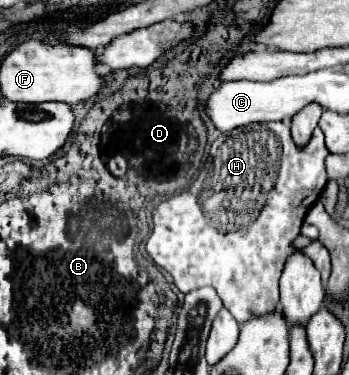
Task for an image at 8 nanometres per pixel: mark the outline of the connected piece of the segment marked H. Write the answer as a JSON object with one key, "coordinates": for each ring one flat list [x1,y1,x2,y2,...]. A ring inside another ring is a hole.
{"coordinates":[[266,122,262,124,262,130,246,130,246,128,236,128,232,132,226,132,222,134,220,138,216,138,210,146,210,154,206,158,206,164,202,168,202,172,198,174,198,178,188,186,184,188,182,192,174,194,174,196,168,196,164,202,158,202,152,210,152,234,146,242,146,252,148,256,160,266,164,268,176,288,180,292,190,292,190,290,196,290,196,288,202,288,202,286,212,286,216,288,218,296,222,298,224,306,232,312,232,316,238,320,238,322,246,322,252,314,266,314,270,310,274,310,278,306,278,280,280,280,280,274,282,274,282,268,284,268,284,262,286,258,296,252,296,248,292,248,292,242,294,238,300,234,300,226,304,222,304,216,306,212,310,210,310,206,320,198,328,178,326,178,326,170,324,170,324,158,328,156,328,150,324,146,324,134,320,128,314,130,314,136,310,138,310,144,306,144,306,148,298,148,298,144,294,144,292,140,292,134,290,134,290,126,286,122]]}

